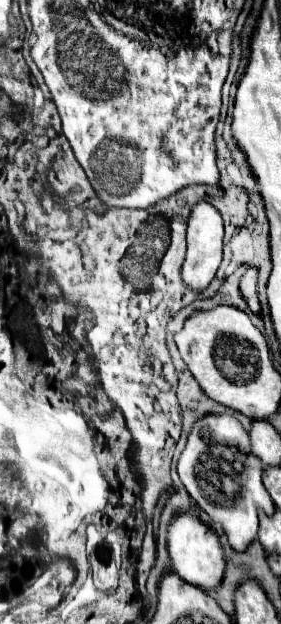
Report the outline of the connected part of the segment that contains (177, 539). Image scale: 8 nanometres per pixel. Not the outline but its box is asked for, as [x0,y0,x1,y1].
[167,514,225,590]

